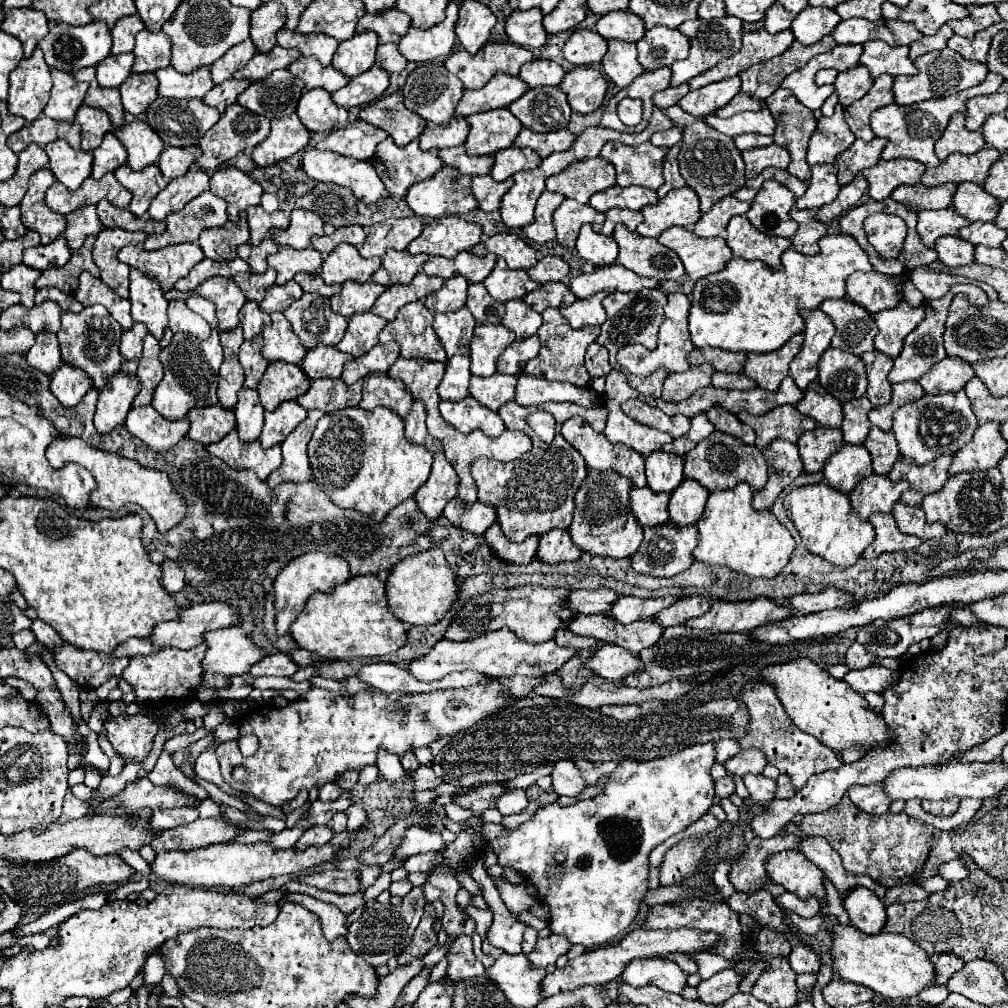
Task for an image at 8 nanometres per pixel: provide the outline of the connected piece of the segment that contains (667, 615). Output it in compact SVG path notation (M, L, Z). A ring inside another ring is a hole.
M681 597L673 603L673 607L665 607L663 611L659 611L659 615L651 617L651 621L659 623L661 627L683 625L687 619L707 613L709 605L711 601L707 597Z

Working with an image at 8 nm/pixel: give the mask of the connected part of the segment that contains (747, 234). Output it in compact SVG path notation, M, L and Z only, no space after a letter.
M733 217L727 225L727 245L733 249L735 257L741 259L761 259L773 269L783 269L781 255L791 247L791 239L769 237L757 231L749 219Z

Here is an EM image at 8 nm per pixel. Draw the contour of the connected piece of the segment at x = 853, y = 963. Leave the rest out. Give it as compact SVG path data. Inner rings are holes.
M837 925L829 953L833 957L833 971L839 975L839 979L865 985L875 993L891 999L915 997L921 989L929 987L935 977L933 963L929 961L925 949L921 949L905 935L867 935L853 925Z

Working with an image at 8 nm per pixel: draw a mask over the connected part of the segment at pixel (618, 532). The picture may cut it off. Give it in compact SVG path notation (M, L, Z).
M587 471L587 479L575 495L575 517L569 527L573 541L587 553L603 555L611 559L631 557L643 539L643 529L629 511L631 481L617 473Z

